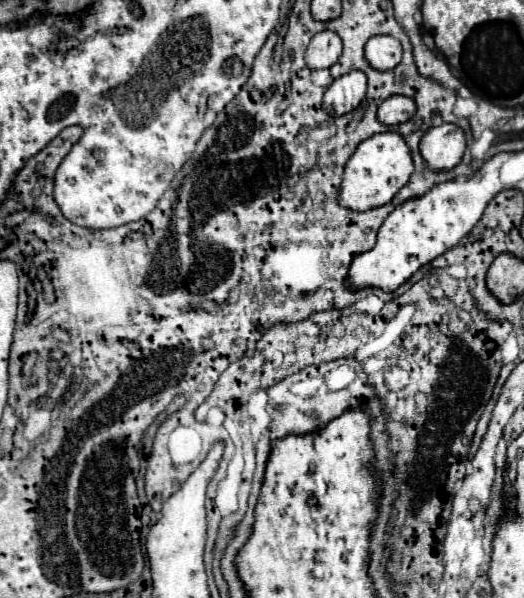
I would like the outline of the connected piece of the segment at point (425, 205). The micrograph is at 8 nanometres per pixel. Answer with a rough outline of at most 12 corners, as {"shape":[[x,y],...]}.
{"shape":[[506,153],[396,205],[348,287],[398,289],[470,233]]}

